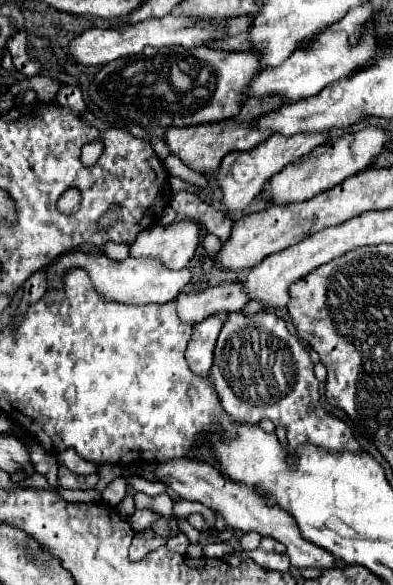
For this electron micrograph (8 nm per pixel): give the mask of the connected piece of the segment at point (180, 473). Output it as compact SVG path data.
M184 457L184 459L172 459L166 465L164 463L148 463L148 465L154 469L154 473L162 479L162 483L168 489L178 493L186 501L198 501L210 509L220 511L224 515L226 525L236 529L238 533L256 531L260 535L274 537L276 541L284 543L290 563L296 569L300 569L300 567L318 567L318 569L332 567L334 557L326 549L320 549L320 547L312 545L310 541L306 541L300 535L300 531L296 529L296 521L286 511L282 511L274 505L268 505L258 491L254 493L252 487L244 487L244 485L238 485L238 483L222 477L218 473L218 469L214 469L210 463L194 459L194 457Z

